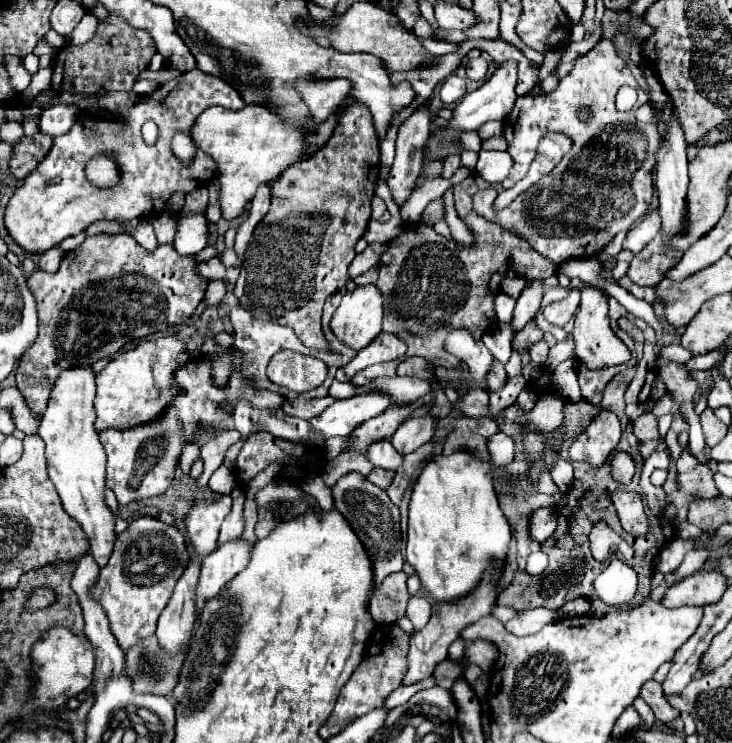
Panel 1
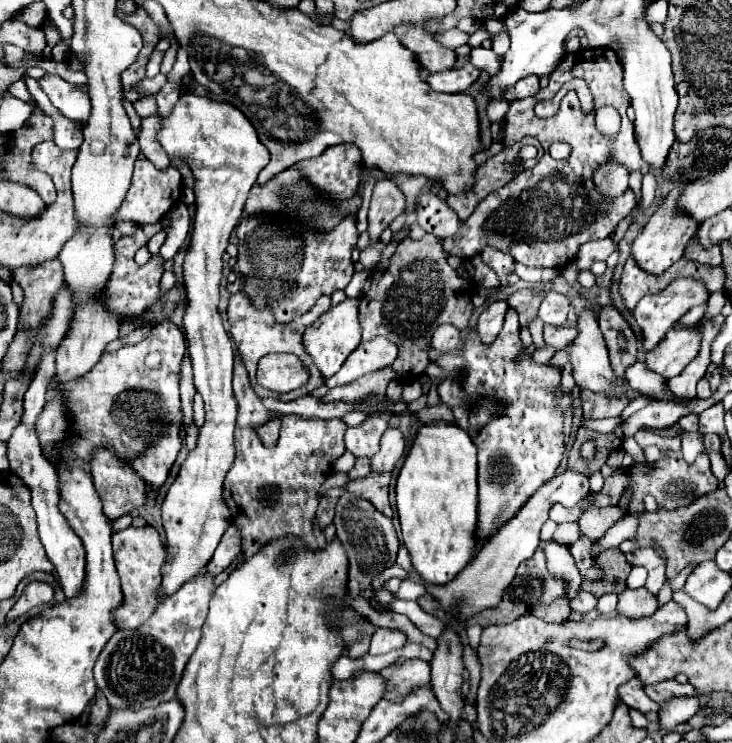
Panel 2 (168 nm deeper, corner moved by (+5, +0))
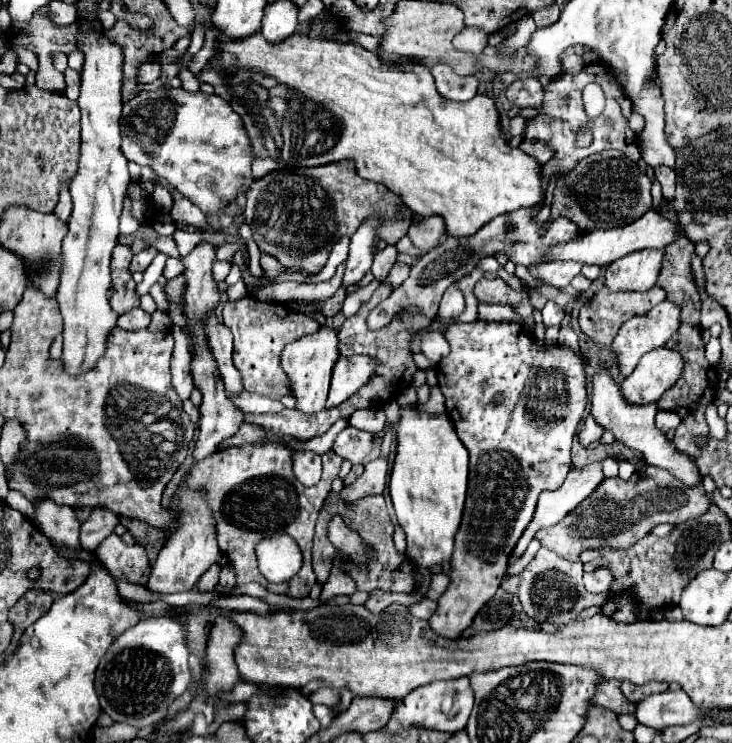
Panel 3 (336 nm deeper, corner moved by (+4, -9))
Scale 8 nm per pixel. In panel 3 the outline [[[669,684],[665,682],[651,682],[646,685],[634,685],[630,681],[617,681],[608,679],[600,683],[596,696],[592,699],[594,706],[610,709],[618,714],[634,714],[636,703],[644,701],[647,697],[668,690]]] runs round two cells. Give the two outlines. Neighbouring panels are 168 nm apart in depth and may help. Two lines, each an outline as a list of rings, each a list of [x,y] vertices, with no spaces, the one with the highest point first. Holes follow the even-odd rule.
[[[617,679],[602,681],[596,691],[596,696],[592,699],[592,704],[610,709],[618,714],[634,714],[636,712],[636,704],[629,701],[629,698],[622,693],[621,682],[617,681]]]
[[[630,681],[621,682],[622,693],[625,697],[629,698],[629,701],[633,704],[644,701],[647,697],[655,695],[657,693],[663,693],[668,690],[669,684],[665,682],[651,682],[646,685],[634,685]]]

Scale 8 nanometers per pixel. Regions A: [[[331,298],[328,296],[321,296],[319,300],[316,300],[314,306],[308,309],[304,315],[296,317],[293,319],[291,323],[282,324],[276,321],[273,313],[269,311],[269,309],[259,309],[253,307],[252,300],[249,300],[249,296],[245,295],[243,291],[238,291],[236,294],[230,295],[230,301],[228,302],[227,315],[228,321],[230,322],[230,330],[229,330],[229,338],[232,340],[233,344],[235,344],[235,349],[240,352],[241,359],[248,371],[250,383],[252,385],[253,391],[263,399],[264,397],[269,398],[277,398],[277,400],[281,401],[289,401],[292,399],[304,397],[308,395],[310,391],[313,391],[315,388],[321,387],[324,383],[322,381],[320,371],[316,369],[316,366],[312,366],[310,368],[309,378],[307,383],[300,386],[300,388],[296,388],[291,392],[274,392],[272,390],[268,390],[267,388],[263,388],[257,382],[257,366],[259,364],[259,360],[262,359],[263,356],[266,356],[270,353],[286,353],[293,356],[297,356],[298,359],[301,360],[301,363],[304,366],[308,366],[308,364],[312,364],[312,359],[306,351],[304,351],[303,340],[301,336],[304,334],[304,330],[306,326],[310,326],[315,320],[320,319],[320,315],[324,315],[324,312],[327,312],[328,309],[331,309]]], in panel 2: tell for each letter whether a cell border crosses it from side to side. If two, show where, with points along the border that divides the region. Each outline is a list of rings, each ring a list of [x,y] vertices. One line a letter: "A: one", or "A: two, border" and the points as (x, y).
A: one

